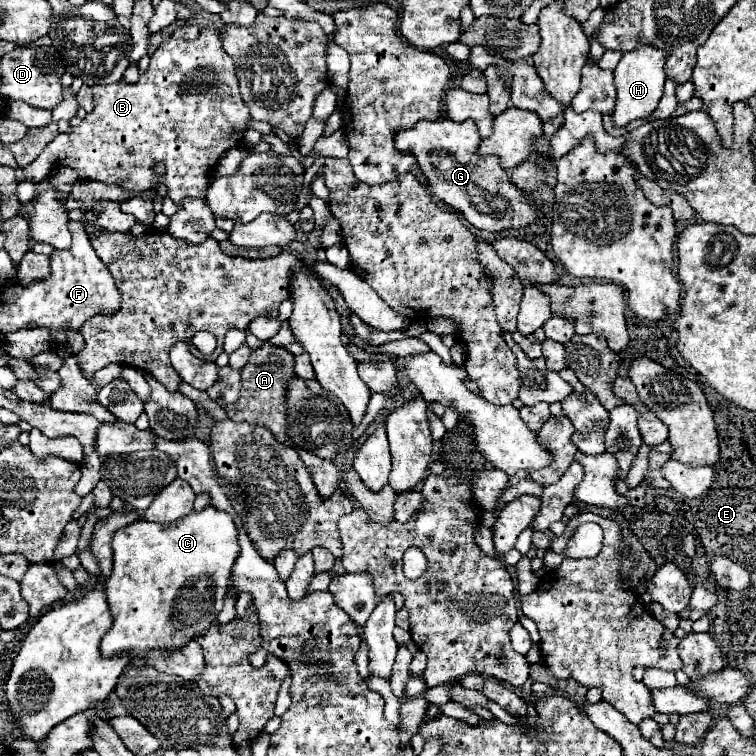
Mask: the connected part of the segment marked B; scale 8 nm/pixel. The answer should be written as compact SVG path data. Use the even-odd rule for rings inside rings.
M204 28L200 32L200 36L196 40L176 40L176 38L168 38L166 42L162 42L156 52L152 54L150 58L150 68L148 72L144 72L138 80L138 84L124 84L124 82L116 82L116 84L108 84L108 86L92 86L92 92L94 92L94 110L90 114L86 114L86 118L72 118L70 120L70 126L72 126L72 132L70 134L58 134L46 148L44 152L32 162L28 164L22 172L24 172L24 180L36 180L36 182L44 182L48 178L48 172L54 168L54 166L68 166L68 168L74 168L78 172L78 178L80 180L98 180L98 182L106 182L106 184L116 184L124 190L126 198L132 198L136 192L144 192L148 188L152 188L154 184L166 184L168 186L168 196L180 204L186 196L192 196L192 198L200 198L204 200L204 192L210 184L210 170L212 166L218 162L218 158L234 148L234 146L240 146L242 142L242 136L246 132L246 122L250 120L250 112L248 112L248 106L242 102L242 96L240 96L240 90L238 90L238 80L236 80L236 74L234 74L234 64L232 64L232 58L224 52L222 48L222 36L214 30L214 28ZM152 162L164 162L166 164L166 174L164 176L158 176L154 170L152 170Z

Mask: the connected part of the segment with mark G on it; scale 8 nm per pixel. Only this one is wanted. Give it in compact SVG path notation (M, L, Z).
M440 118L434 122L418 122L412 128L396 130L394 136L394 146L398 152L416 156L420 172L428 180L430 194L456 212L462 212L464 220L472 226L502 232L536 222L536 210L524 192L510 182L496 156L478 156L478 144L480 134L472 120L454 122Z

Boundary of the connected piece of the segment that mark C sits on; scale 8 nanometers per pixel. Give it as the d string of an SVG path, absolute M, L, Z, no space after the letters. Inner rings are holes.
M208 504L200 512L190 512L188 516L184 516L184 520L178 520L176 524L154 524L154 522L148 522L148 520L134 522L134 524L126 526L120 532L114 534L112 548L114 548L114 570L112 570L112 576L106 580L106 596L108 596L108 604L110 604L112 616L114 616L114 624L106 632L106 636L102 638L102 654L104 656L114 656L114 654L130 652L132 658L142 658L144 652L154 648L154 646L162 646L166 650L178 650L180 646L184 646L190 640L194 640L198 632L206 630L218 618L218 614L222 610L222 600L226 596L226 590L232 586L232 566L236 562L236 556L240 554L238 528L236 528L232 516L222 512L222 510L216 510L212 504Z

